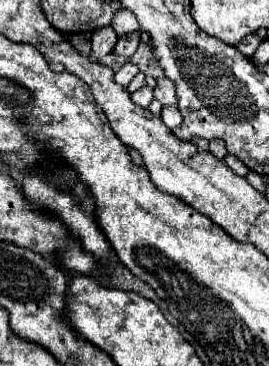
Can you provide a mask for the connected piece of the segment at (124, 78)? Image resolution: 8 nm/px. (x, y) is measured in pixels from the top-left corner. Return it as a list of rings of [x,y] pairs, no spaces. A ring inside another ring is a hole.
[[[127,62],[127,64],[123,64],[123,66],[115,72],[115,82],[121,84],[121,86],[127,86],[127,84],[133,80],[133,76],[135,76],[137,72],[139,72],[139,68],[137,68],[135,64]]]

